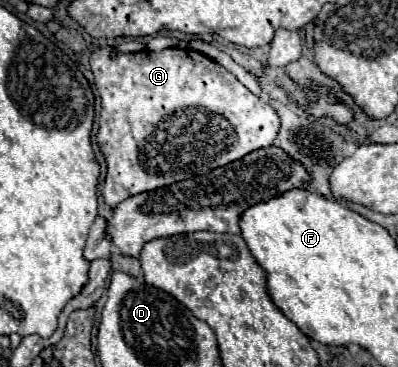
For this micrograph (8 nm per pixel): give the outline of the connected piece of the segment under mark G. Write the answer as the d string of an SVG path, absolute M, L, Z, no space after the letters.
M105 45L93 51L89 63L101 97L97 143L107 163L101 195L109 207L115 207L131 195L207 173L237 161L247 153L265 149L279 133L279 115L267 101L253 95L225 67L193 49L171 47L157 53L117 53L117 47Z

